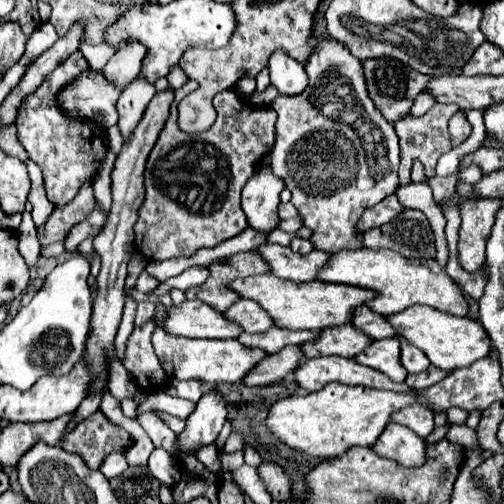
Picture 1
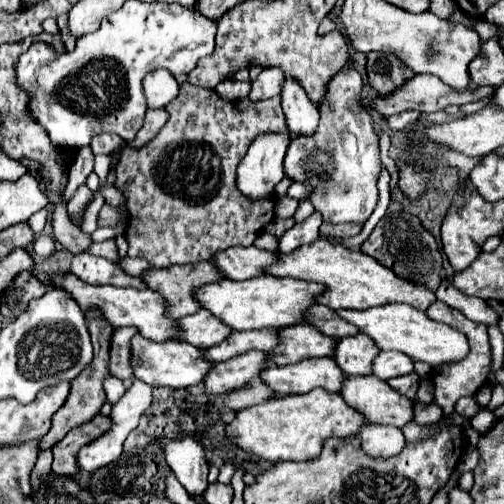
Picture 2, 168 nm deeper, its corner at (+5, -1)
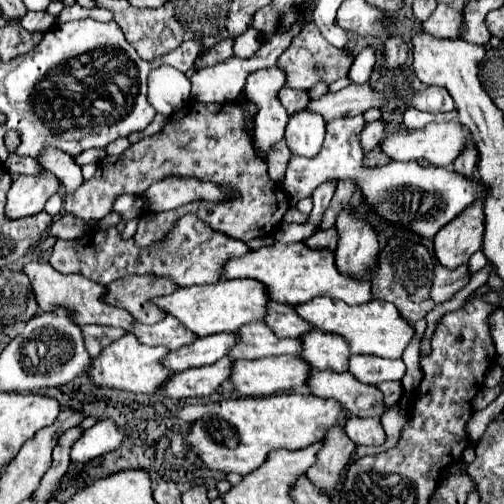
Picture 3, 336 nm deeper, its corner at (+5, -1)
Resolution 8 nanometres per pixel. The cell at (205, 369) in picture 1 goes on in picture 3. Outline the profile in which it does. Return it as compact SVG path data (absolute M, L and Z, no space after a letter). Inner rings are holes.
M125 334L119 340L111 342L97 358L91 358L89 378L95 386L101 386L101 388L155 394L155 386L159 386L159 382L163 382L163 378L167 378L167 374L171 374L171 370L167 370L159 362L163 358L163 354L167 354L167 352L169 350L163 350L161 346L159 348L139 346L139 342L135 342L135 338L131 338L131 334Z

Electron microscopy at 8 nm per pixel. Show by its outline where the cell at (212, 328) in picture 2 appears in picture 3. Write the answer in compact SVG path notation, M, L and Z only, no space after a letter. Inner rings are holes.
M165 316L153 326L133 322L131 334L135 334L135 338L145 346L165 346L167 350L177 350L195 340L195 334L187 334L187 330L183 330L183 326L179 326L171 316Z

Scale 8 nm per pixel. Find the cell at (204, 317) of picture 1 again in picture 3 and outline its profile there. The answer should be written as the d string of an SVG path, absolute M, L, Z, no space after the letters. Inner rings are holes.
M29 262L23 266L21 272L27 274L33 294L35 294L35 302L41 312L55 312L57 308L65 308L71 314L73 322L77 322L79 326L103 324L103 326L119 326L123 330L127 330L127 326L131 326L133 318L125 310L99 302L99 298L103 298L105 286L99 286L99 284L83 278L81 274L61 274L55 268L51 268L47 262Z

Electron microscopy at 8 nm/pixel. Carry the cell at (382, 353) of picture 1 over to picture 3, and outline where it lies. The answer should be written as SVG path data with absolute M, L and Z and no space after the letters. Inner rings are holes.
M309 330L299 340L303 344L301 358L313 370L347 370L349 352L347 342L343 342L343 338L335 338L335 334L323 334L321 330Z

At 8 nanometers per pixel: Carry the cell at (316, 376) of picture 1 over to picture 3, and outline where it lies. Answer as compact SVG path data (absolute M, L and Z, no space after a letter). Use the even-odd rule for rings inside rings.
M267 356L257 360L233 360L231 364L231 384L237 392L243 396L271 396L277 392L287 392L303 386L303 378L311 374L311 368L307 362L303 362L299 356Z

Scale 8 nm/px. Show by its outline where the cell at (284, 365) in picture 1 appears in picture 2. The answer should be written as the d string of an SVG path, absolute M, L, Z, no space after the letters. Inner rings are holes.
M251 350L227 362L219 362L211 368L211 372L205 378L205 392L225 394L225 392L243 388L253 378L257 378L267 366L269 366L267 352L259 352L259 350Z

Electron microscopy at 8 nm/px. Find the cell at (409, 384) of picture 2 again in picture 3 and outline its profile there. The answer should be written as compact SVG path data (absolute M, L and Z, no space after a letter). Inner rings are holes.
M381 382L377 388L383 392L385 406L393 406L401 398L401 382Z

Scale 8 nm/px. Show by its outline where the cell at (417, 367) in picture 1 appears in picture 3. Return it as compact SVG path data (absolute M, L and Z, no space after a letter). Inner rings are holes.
M369 354L351 356L349 358L349 372L363 384L379 384L385 380L401 380L405 374L403 360L389 360L389 358L375 358Z

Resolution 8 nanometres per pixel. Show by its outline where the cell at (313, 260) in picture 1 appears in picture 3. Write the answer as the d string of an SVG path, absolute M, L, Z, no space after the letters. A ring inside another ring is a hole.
M185 214L175 222L163 242L149 248L135 246L133 238L123 240L121 232L115 226L109 226L107 230L87 230L87 234L75 240L57 240L49 264L63 274L81 274L91 282L103 286L127 274L153 274L169 278L175 286L183 288L219 280L219 270L223 270L223 262L227 262L227 258L243 256L247 252L249 248L245 242L213 230L195 214Z

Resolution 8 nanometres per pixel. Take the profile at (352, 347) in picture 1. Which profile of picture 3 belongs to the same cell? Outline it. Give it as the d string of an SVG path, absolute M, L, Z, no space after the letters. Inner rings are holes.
M251 322L237 330L239 342L227 352L229 358L263 358L275 354L299 354L297 338L275 338L263 322Z

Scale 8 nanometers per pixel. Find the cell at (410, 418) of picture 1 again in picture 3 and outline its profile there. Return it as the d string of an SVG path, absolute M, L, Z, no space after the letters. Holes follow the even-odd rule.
M313 372L307 380L307 388L313 396L337 400L353 416L381 416L385 412L385 406L379 402L379 390L375 390L375 386L355 382L347 372Z

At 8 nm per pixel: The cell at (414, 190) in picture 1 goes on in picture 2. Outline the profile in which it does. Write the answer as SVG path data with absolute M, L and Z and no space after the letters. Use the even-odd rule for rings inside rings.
M443 276L441 286L435 292L437 298L441 302L445 302L447 306L463 312L469 320L475 320L475 322L481 322L481 324L497 324L497 320L499 320L497 312L493 308L489 308L483 300L473 298L473 296L465 296L463 292L453 292L451 288L453 286Z

